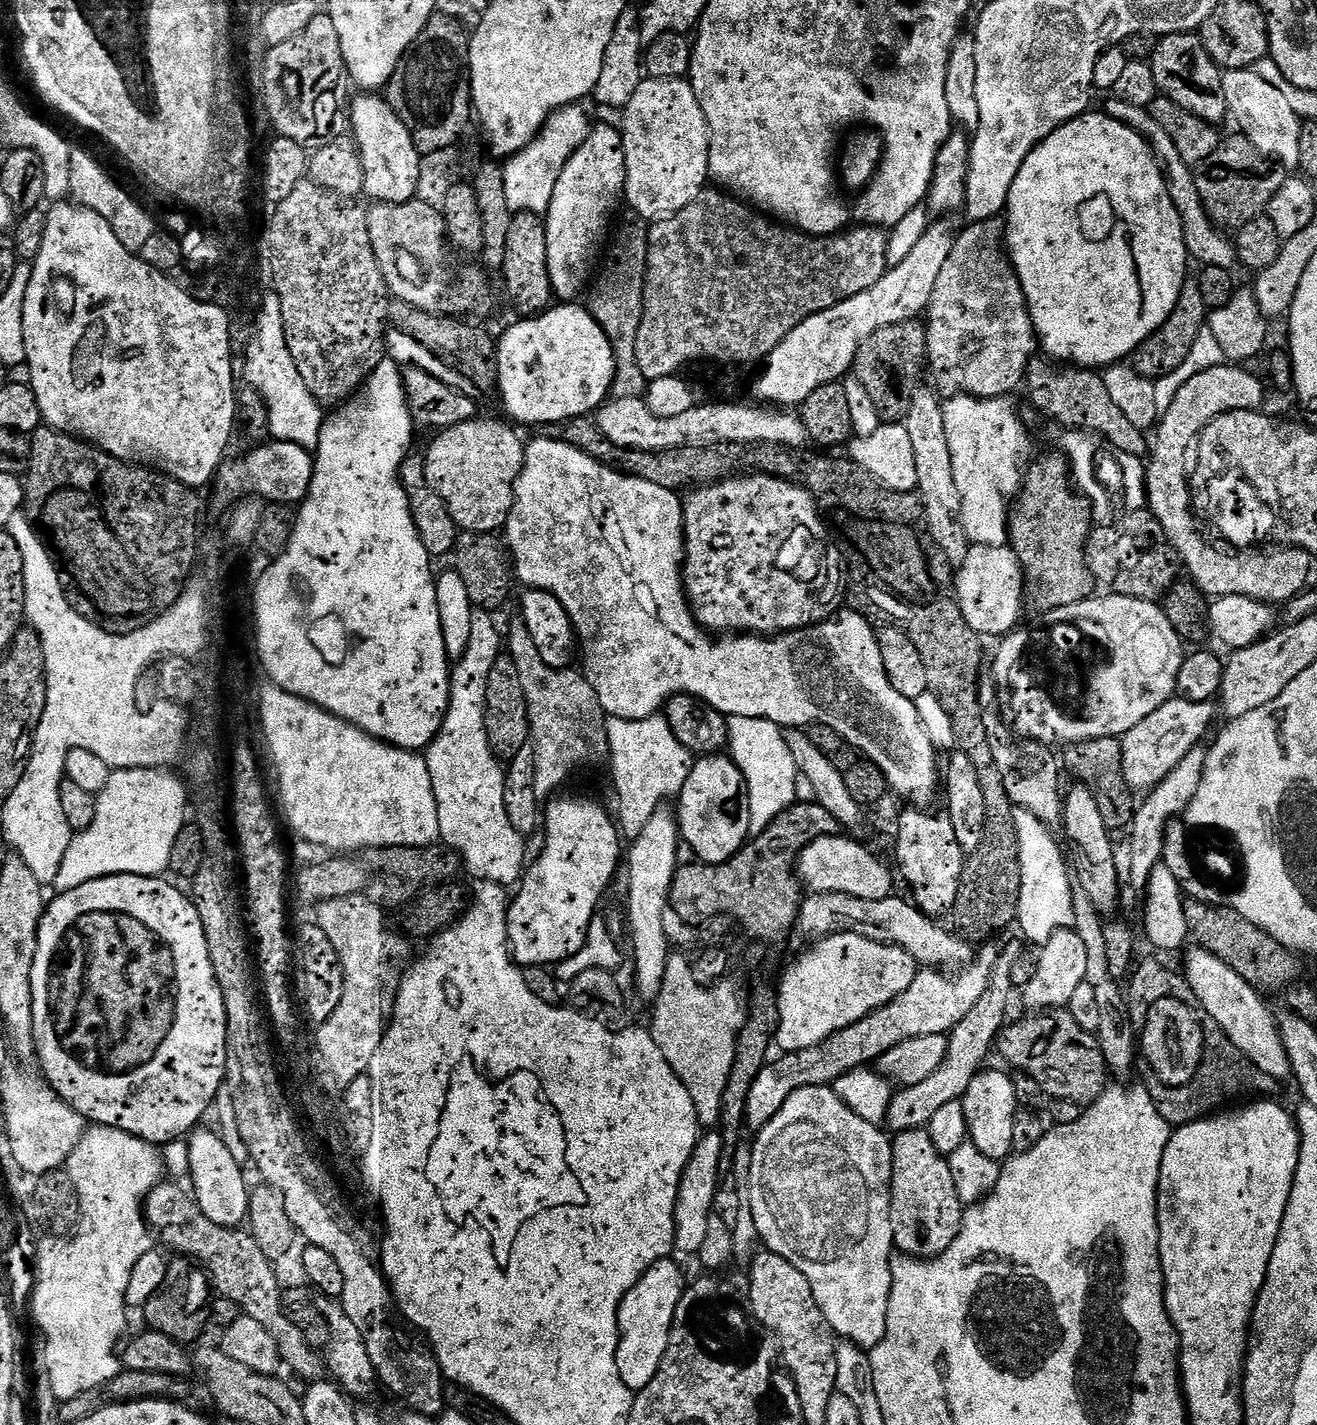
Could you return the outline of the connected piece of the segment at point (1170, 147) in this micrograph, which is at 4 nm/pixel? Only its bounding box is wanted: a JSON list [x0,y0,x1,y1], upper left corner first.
[1102,98,1236,269]

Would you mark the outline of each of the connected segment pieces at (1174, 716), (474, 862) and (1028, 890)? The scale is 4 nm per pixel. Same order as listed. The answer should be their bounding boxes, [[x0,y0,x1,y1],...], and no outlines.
[[1120,698,1218,793],[424,610,525,885],[1014,808,1075,946]]

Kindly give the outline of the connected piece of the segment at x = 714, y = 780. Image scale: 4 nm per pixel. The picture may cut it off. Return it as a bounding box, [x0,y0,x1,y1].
[678,754,750,864]

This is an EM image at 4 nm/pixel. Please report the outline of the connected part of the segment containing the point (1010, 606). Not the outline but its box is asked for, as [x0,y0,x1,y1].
[954,544,1026,638]

